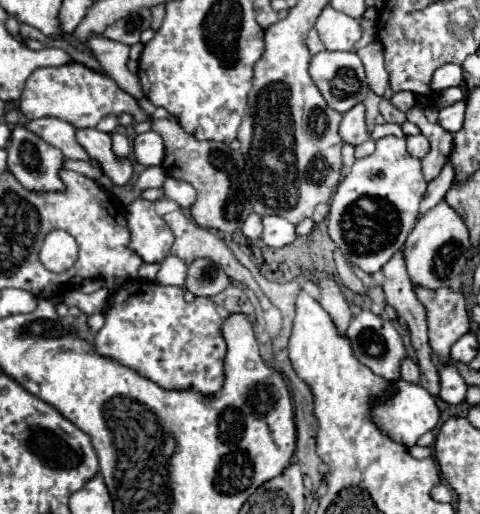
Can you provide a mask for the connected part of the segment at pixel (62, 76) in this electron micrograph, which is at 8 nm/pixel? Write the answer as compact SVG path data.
M64 64L58 68L38 68L26 80L20 110L26 120L38 120L42 116L54 116L60 120L70 122L74 128L96 128L96 124L108 114L122 114L128 112L134 116L136 122L146 120L146 114L138 108L136 100L118 88L118 84L102 76L82 64Z

